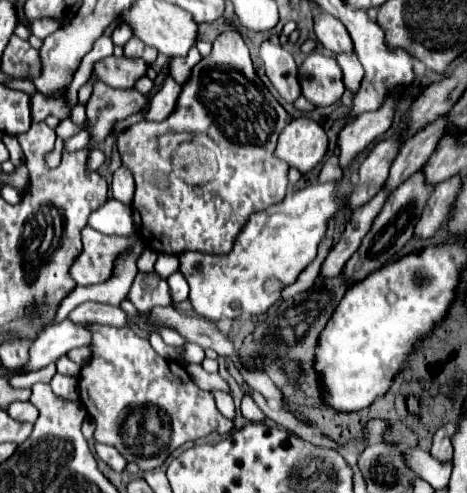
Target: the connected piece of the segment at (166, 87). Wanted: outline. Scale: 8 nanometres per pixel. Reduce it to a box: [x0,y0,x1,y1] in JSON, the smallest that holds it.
[146,74,180,120]

